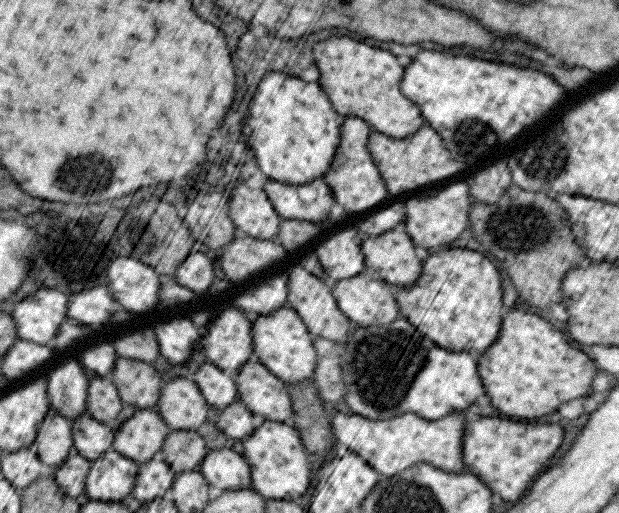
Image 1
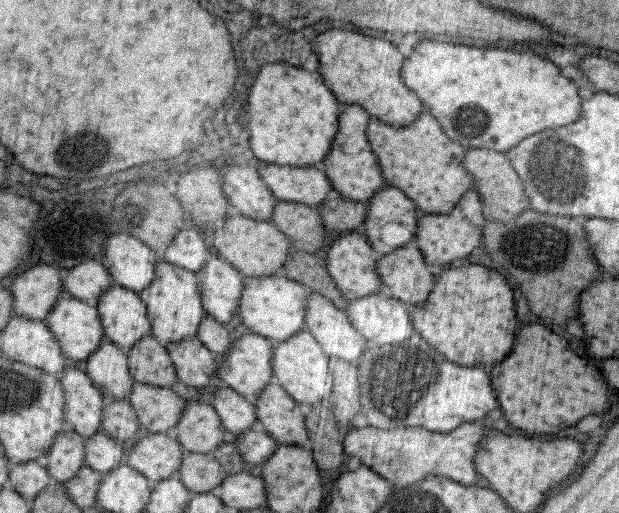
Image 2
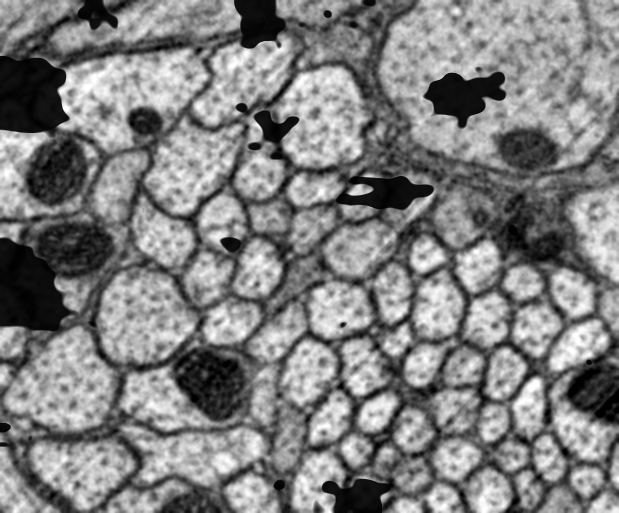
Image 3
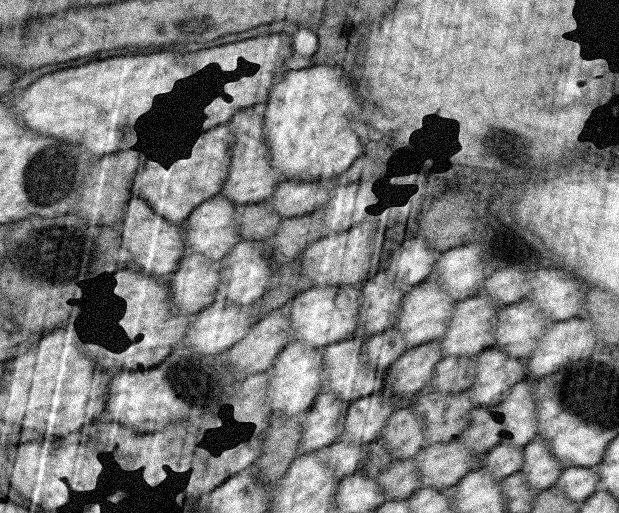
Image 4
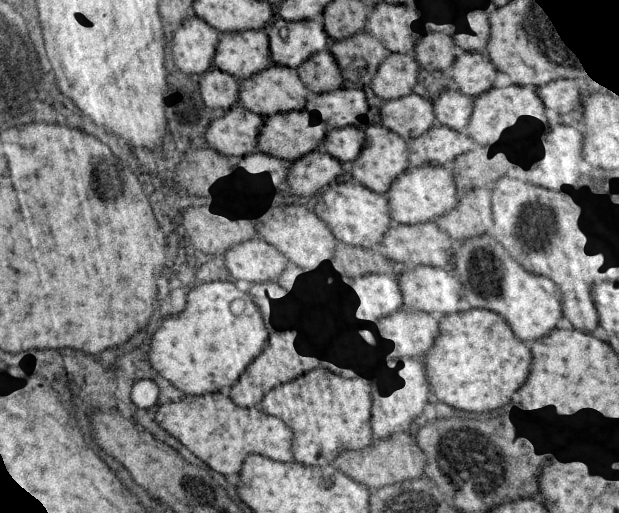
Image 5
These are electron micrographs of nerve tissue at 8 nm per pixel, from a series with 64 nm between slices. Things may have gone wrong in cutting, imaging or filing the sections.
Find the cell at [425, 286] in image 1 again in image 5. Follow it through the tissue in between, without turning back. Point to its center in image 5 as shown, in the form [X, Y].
[477, 363]

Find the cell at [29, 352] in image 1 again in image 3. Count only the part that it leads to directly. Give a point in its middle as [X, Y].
[586, 340]

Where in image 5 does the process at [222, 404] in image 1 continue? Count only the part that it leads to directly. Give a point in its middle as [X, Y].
[410, 116]

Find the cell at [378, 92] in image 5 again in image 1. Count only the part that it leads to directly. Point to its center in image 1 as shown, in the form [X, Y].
[182, 405]

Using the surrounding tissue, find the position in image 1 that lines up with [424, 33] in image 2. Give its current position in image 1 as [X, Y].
[431, 48]

